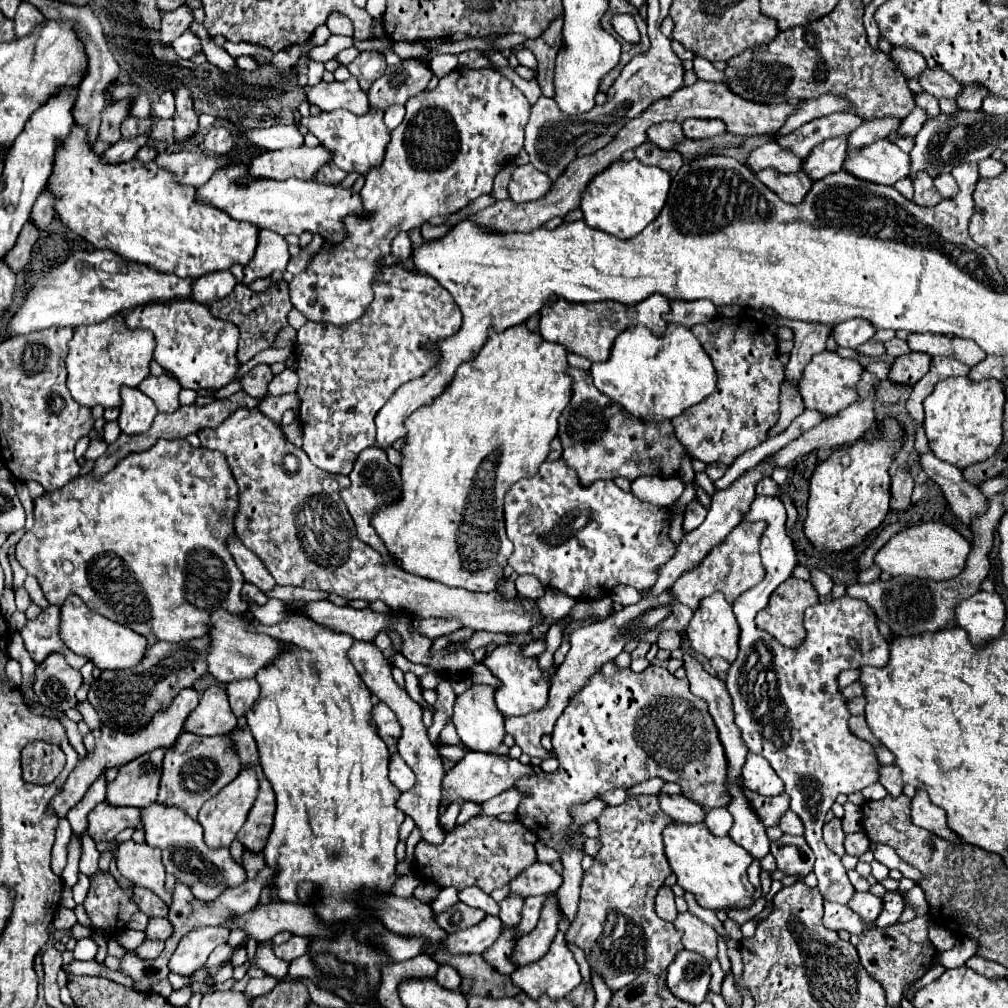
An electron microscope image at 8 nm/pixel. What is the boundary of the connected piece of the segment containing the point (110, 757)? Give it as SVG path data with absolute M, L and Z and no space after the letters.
M185 688L181 690L173 702L163 710L163 712L155 712L151 722L145 724L143 728L139 728L137 732L123 732L123 730L113 730L113 728L107 728L103 726L101 728L101 738L95 742L95 750L93 752L87 752L87 756L83 760L77 762L75 770L69 774L67 782L63 784L61 792L57 792L53 798L51 798L51 804L47 806L47 810L55 812L59 818L65 818L67 812L85 796L85 792L89 790L89 786L107 770L111 768L121 768L123 764L143 756L145 752L151 752L155 748L169 748L175 738L181 734L183 730L183 722L187 720L187 716L191 714L191 710L199 704L199 694L193 690L193 688Z

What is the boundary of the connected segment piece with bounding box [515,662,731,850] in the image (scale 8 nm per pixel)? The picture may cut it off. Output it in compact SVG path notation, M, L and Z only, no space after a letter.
M605 662L605 664L589 678L589 682L587 682L577 694L571 696L567 708L563 710L563 714L561 714L559 720L555 722L555 730L553 730L551 738L553 738L553 752L555 752L555 756L557 756L557 760L559 760L559 764L561 764L559 770L557 770L555 774L531 774L529 778L523 776L521 780L515 782L515 788L523 794L523 798L521 798L521 802L519 802L519 808L517 808L519 820L525 824L525 828L533 830L533 832L539 836L539 840L541 840L543 844L547 844L547 846L551 846L551 848L555 848L555 850L569 850L569 848L579 848L579 850L583 850L583 836L581 836L581 832L573 834L571 840L565 840L565 832L567 832L567 828L571 826L569 808L575 806L575 804L585 804L585 802L597 798L601 792L607 792L607 790L611 790L611 788L635 786L635 784L645 782L645 780L649 780L649 778L661 778L661 780L665 780L665 782L675 782L675 784L679 784L679 786L681 786L681 794L683 794L685 798L697 802L697 804L703 806L703 808L723 808L723 806L727 806L727 804L731 802L731 794L729 794L729 790L727 790L727 758L725 758L723 744L721 744L721 740L719 740L719 736L717 736L715 722L713 722L713 718L711 718L709 712L707 712L707 702L701 700L701 698L697 698L697 696L689 690L687 678L679 680L679 678L675 678L667 668L649 666L645 672L635 674L631 668L619 668L615 662Z

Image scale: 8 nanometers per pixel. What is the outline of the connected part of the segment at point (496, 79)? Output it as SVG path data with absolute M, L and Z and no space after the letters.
M457 68L455 72L451 72L449 76L441 78L437 88L431 90L431 92L421 92L419 96L407 100L405 104L407 108L407 114L405 114L405 120L391 132L391 142L387 144L385 148L385 156L379 164L379 168L371 168L365 176L365 186L361 188L361 198L363 198L363 206L367 210L367 218L355 218L355 216L349 216L347 222L345 222L345 228L347 228L347 238L341 242L341 244L335 244L335 248L331 252L327 250L319 250L309 268L303 270L301 274L293 276L293 280L289 282L289 296L291 296L291 304L293 308L297 308L305 318L309 320L317 320L317 322L331 322L331 324L349 324L349 322L355 322L359 320L359 316L365 312L365 308L371 304L373 296L371 296L371 284L373 284L373 276L375 276L375 270L379 270L381 266L377 264L379 258L387 256L391 252L391 242L393 238L399 234L399 232L409 232L411 228L417 228L417 226L423 226L429 218L433 216L449 216L453 212L459 212L461 208L465 208L469 202L477 200L479 196L483 194L489 194L491 188L493 188L493 178L495 174L505 166L509 164L521 150L523 150L523 132L525 132L525 124L529 120L529 108L531 104L527 102L527 98L513 86L511 80L507 80L505 76L501 76L499 72L495 70L469 70L469 68Z

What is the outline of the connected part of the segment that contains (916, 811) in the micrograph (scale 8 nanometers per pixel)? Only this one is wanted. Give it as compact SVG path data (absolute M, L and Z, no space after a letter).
M917 790L917 794L911 798L911 822L941 838L959 842L959 838L953 836L953 832L947 828L943 810L939 806L933 806L927 792L923 792L923 790Z

